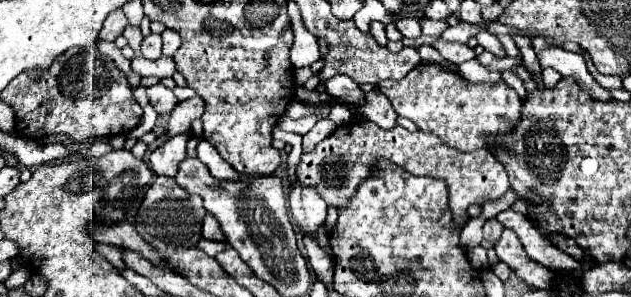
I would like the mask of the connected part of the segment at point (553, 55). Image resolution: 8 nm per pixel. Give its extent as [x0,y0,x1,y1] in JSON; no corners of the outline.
[533,39,611,103]

